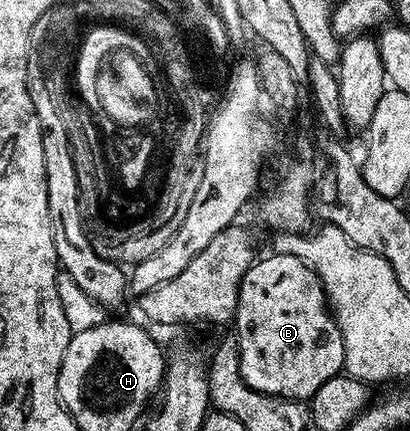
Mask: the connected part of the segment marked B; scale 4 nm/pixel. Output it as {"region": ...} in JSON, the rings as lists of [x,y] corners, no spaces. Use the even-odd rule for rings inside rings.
{"region":[[[268,254],[265,260],[249,263],[248,269],[241,278],[240,289],[237,294],[237,312],[234,319],[234,331],[237,334],[240,343],[240,365],[239,370],[241,378],[255,391],[264,392],[266,395],[281,396],[284,399],[311,401],[312,396],[318,390],[318,386],[323,386],[326,382],[330,382],[330,378],[341,375],[344,367],[344,339],[340,333],[340,327],[337,326],[335,319],[326,303],[324,295],[324,287],[322,282],[314,274],[314,270],[310,270],[310,266],[306,266],[306,262],[302,262],[298,258],[294,258],[290,254]]]}

